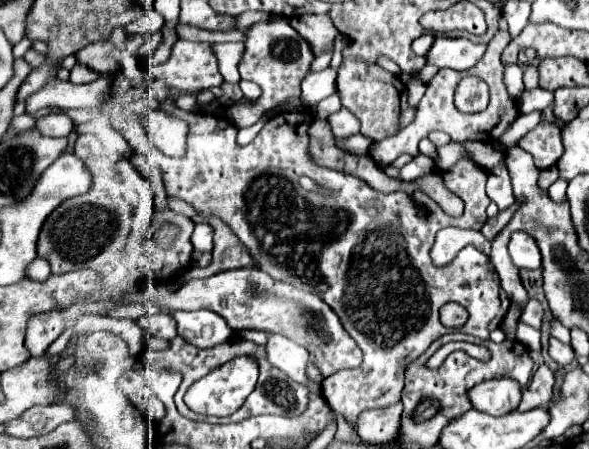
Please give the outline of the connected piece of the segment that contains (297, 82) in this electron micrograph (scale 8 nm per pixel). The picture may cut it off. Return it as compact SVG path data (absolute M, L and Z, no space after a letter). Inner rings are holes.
M275 19L269 23L257 23L247 31L245 41L245 53L239 63L241 79L253 81L263 89L261 99L255 102L255 106L248 106L247 112L242 112L242 106L238 102L230 108L230 119L240 129L255 124L265 111L273 110L279 105L287 105L287 111L301 109L301 81L311 69L311 63L315 59L315 53L311 53L311 45L295 33L291 23L287 19Z

